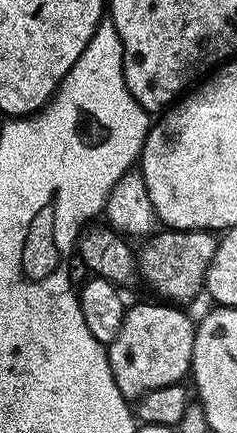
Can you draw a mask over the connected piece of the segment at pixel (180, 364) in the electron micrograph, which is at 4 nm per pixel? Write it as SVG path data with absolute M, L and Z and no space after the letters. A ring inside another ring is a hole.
M166 302L138 304L127 307L124 326L108 346L112 378L120 386L120 394L134 402L145 392L164 386L182 384L191 375L194 363L195 321L185 316L183 309Z

